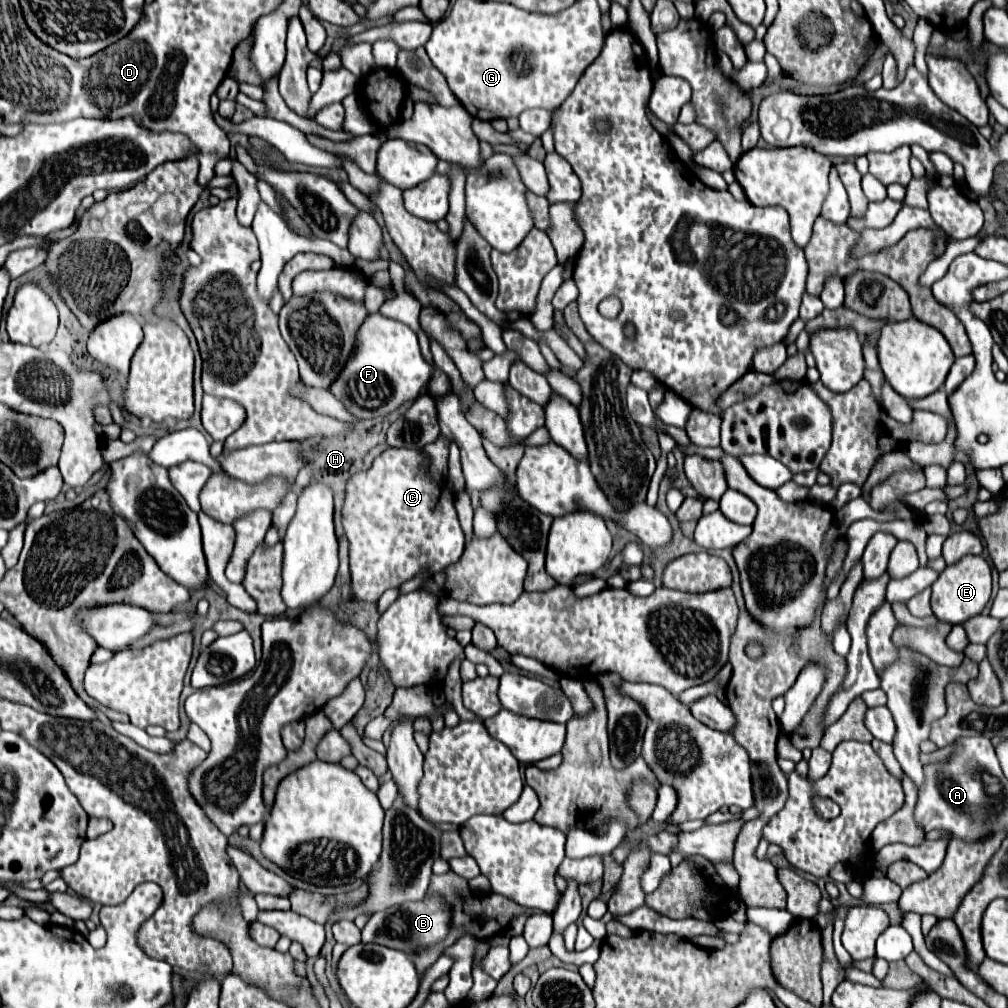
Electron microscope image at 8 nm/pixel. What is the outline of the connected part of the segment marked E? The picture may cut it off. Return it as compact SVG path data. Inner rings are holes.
M980 555L964 557L956 565L946 567L932 585L932 611L940 621L948 621L950 625L964 623L982 613L982 609L990 601L990 589L992 589L990 565L984 561L984 557Z

